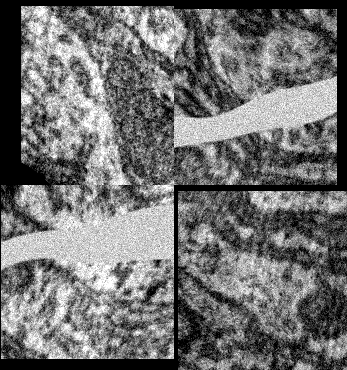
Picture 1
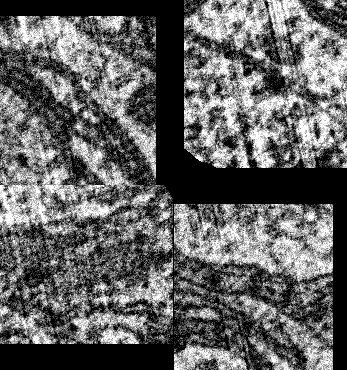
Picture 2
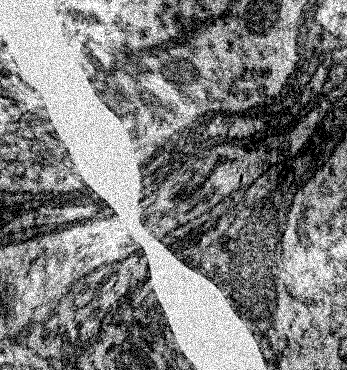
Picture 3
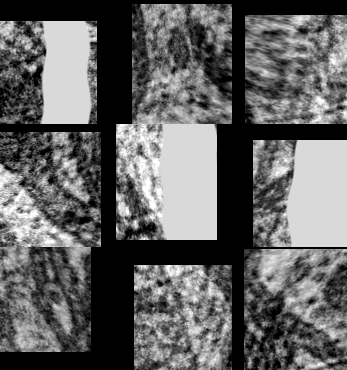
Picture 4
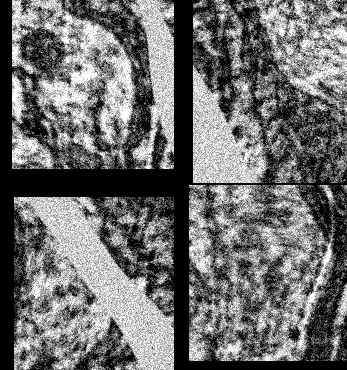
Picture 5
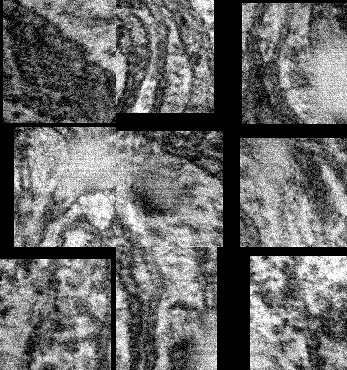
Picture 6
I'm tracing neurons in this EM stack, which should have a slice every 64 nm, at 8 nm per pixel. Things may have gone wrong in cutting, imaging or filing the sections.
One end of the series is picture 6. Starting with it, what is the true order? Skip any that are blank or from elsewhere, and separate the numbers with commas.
6, 4, 2, 3, 1, 5

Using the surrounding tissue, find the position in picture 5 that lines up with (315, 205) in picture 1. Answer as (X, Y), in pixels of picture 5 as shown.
(296, 328)

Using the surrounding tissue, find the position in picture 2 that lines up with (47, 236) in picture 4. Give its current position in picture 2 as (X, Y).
(225, 249)

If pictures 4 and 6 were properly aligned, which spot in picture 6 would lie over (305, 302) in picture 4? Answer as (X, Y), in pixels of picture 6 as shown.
(195, 184)

